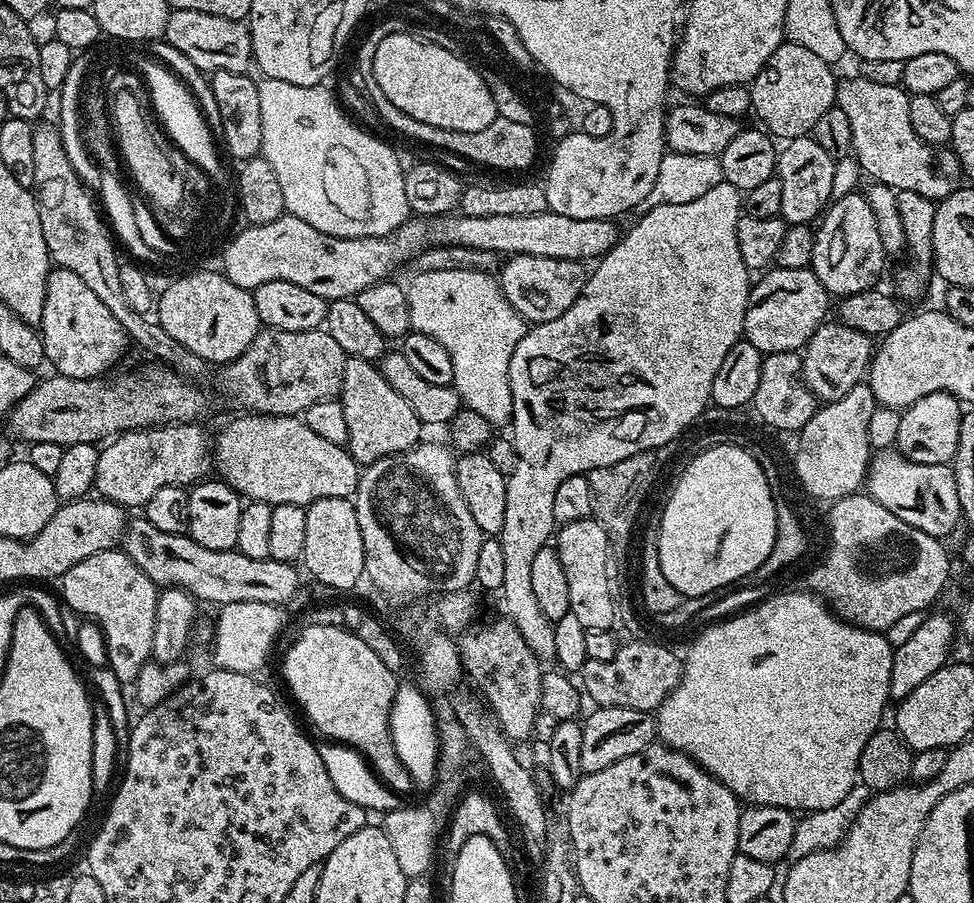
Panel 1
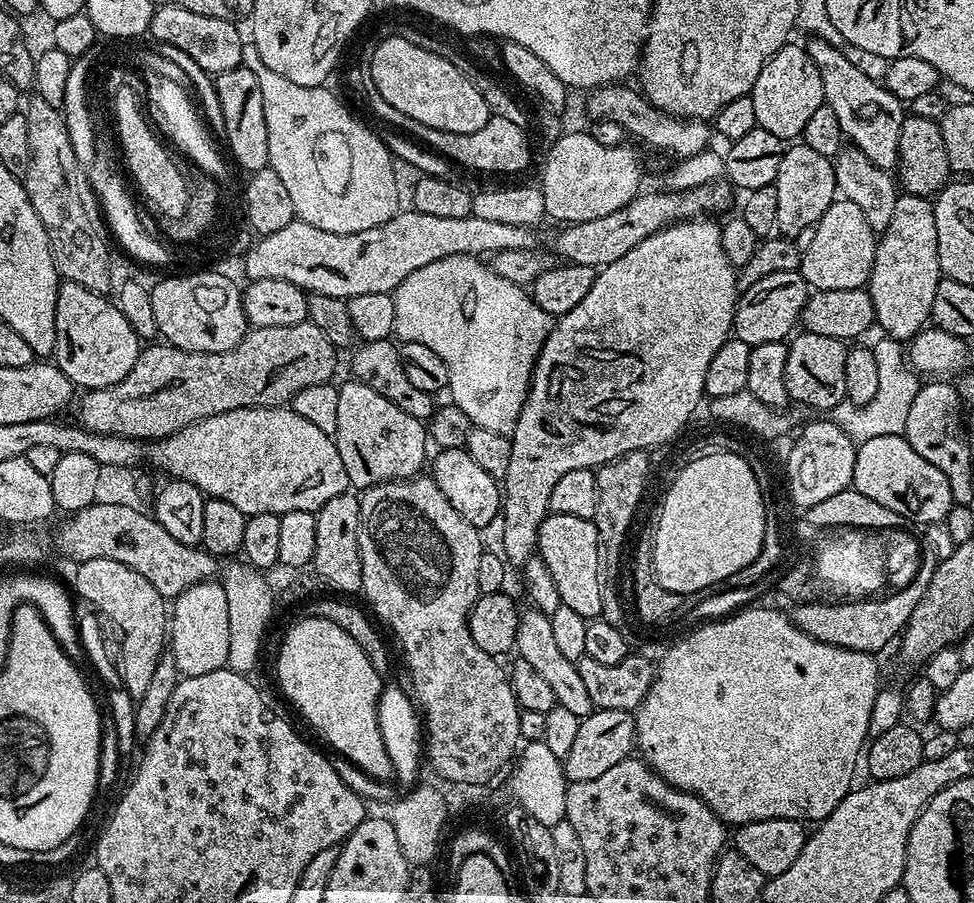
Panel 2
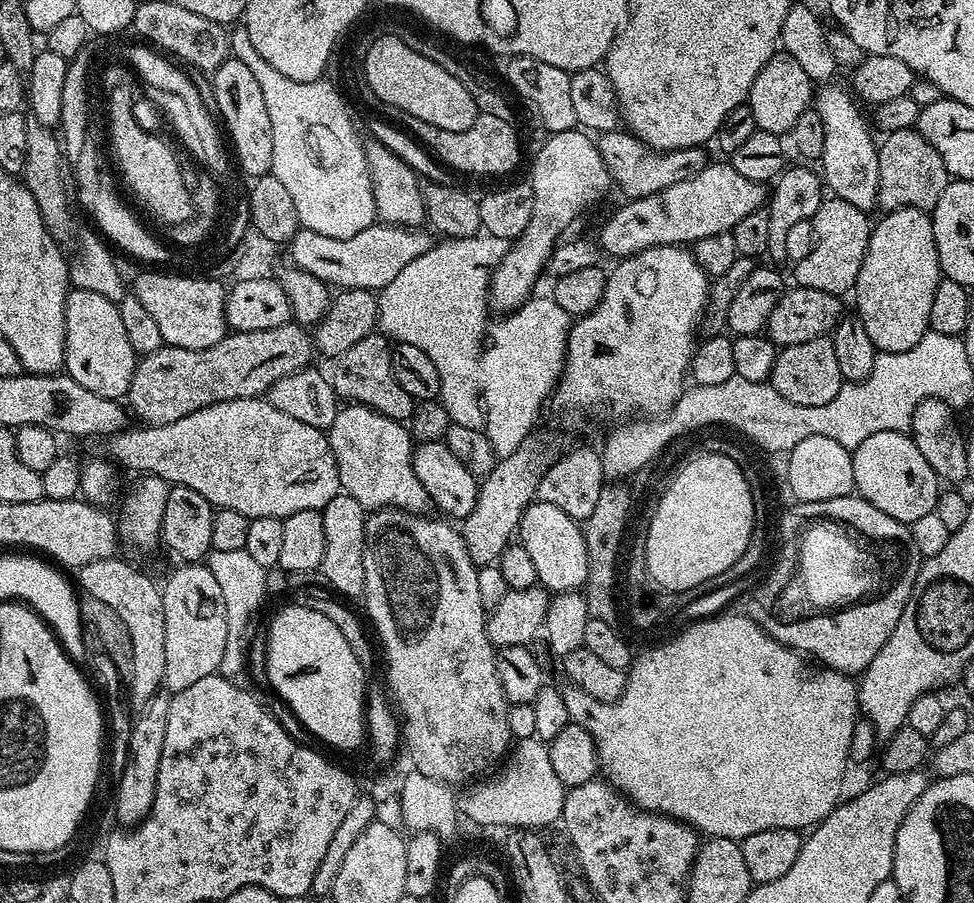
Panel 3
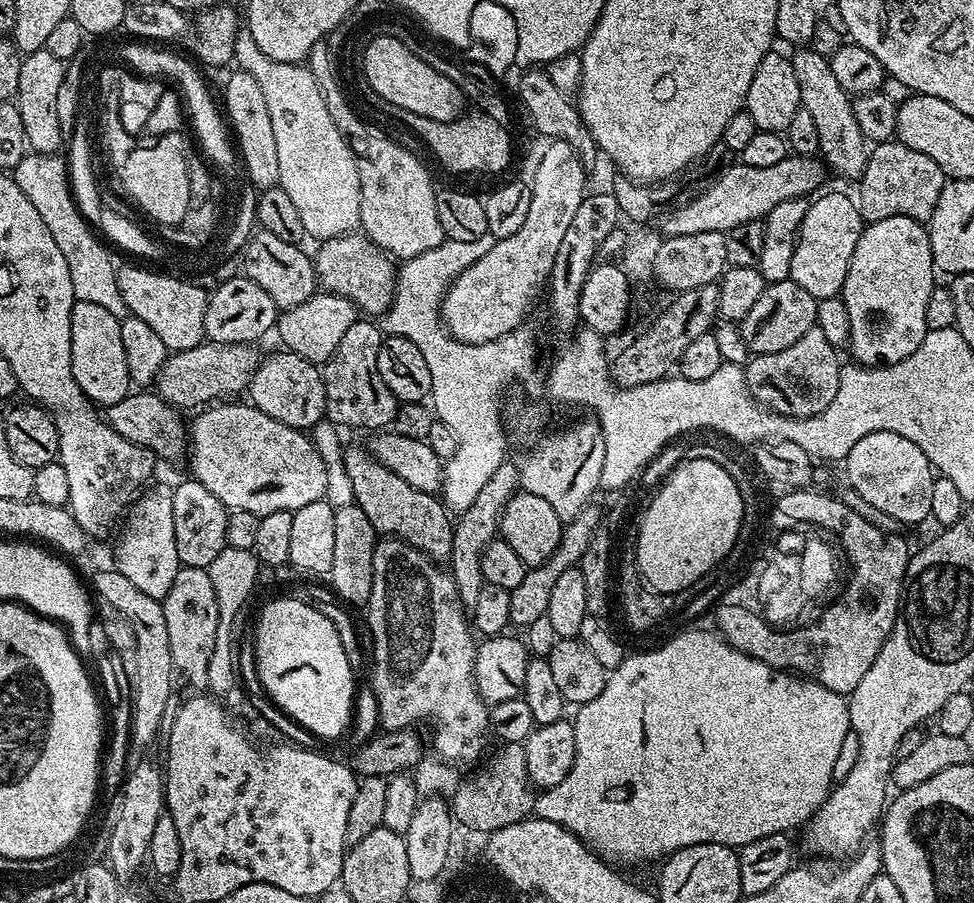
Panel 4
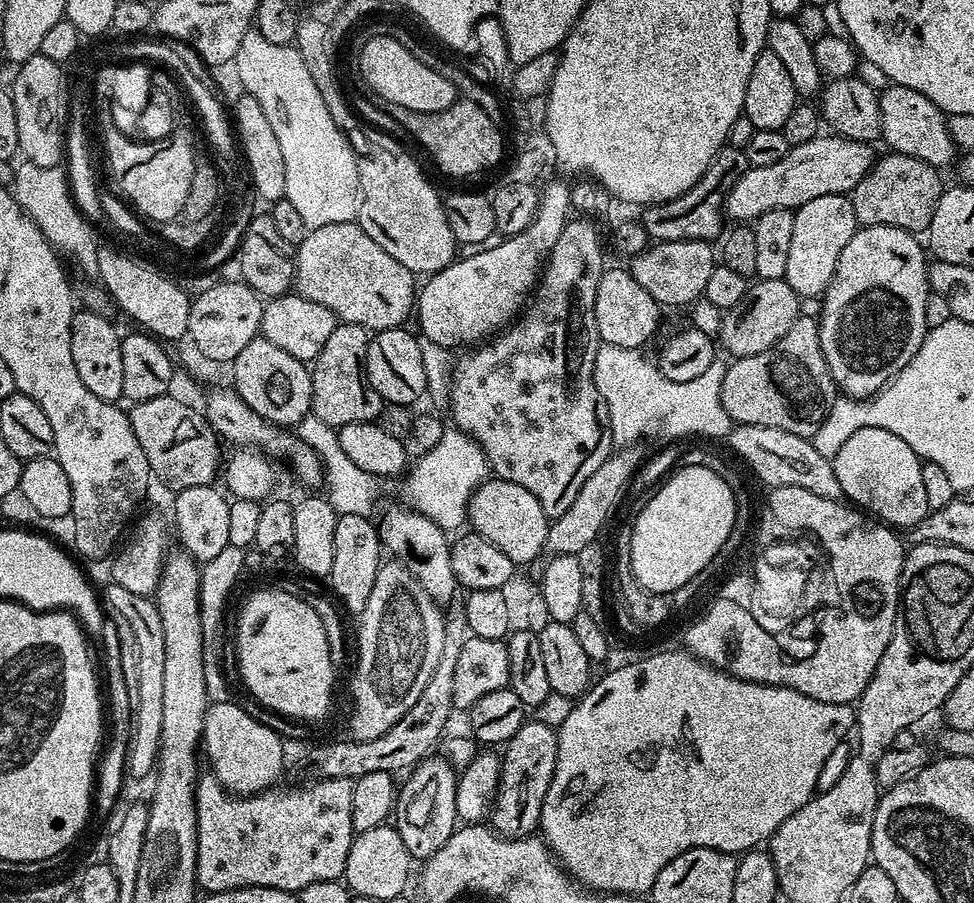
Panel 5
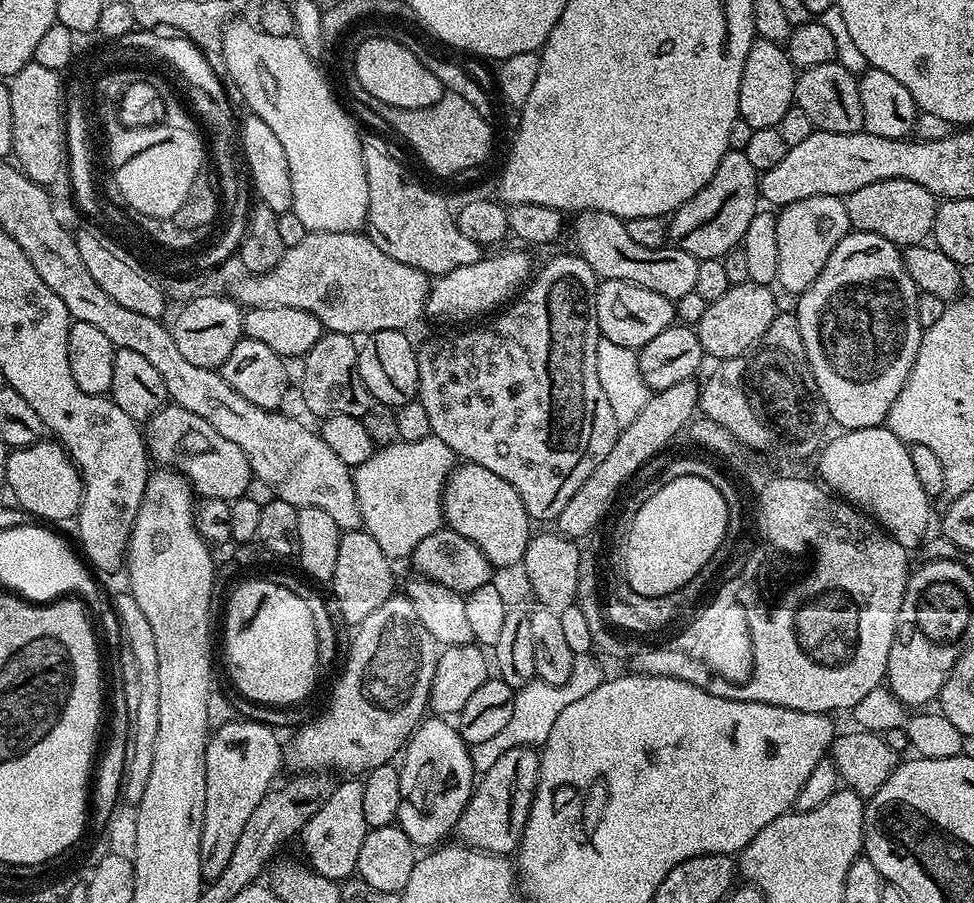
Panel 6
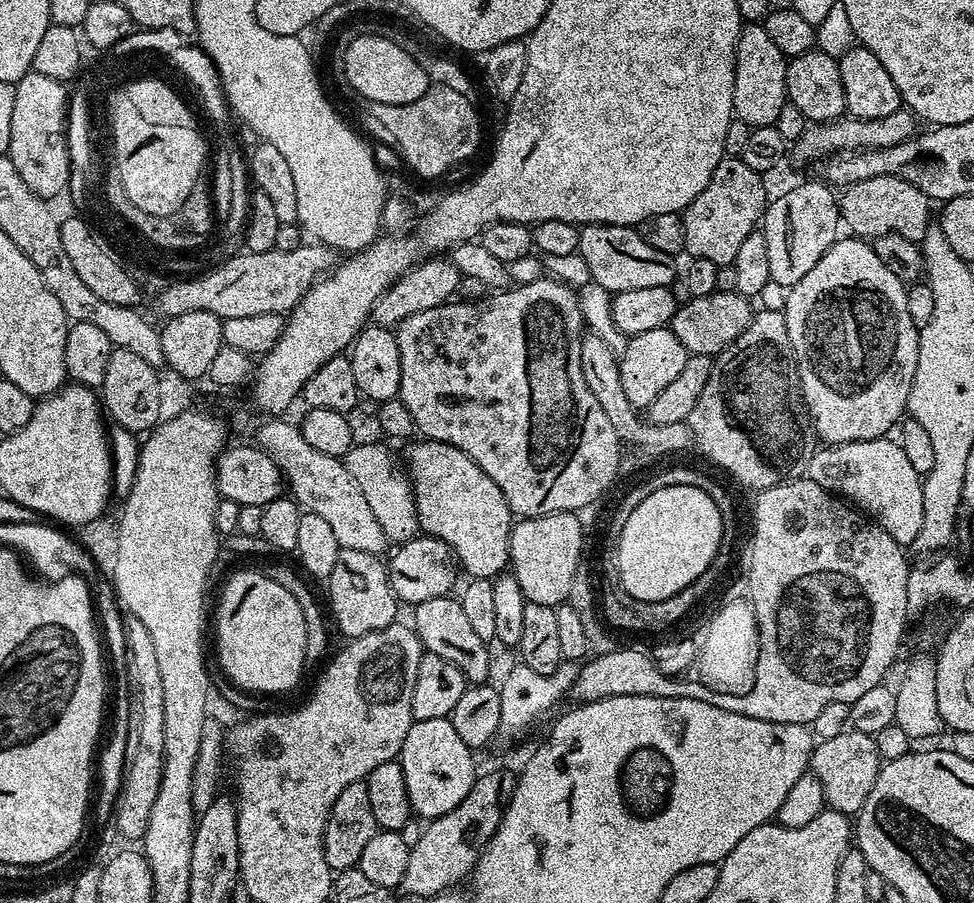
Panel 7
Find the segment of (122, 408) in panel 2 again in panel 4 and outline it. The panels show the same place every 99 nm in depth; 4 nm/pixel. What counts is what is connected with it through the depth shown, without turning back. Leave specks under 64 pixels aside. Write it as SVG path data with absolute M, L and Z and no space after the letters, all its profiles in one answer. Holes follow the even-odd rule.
M205 342L185 352L173 352L156 375L155 391L168 404L181 410L196 407L199 409L221 398L235 397L232 396L235 392L243 393L249 387L256 368L261 364L262 356L256 353L256 350L251 344Z

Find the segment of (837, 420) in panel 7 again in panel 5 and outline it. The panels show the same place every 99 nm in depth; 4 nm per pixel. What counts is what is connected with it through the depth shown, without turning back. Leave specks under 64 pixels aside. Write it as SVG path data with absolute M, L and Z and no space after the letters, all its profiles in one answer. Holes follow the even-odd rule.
M860 226L854 238L846 242L842 258L838 258L836 277L820 300L820 341L826 366L832 381L843 395L867 398L876 395L888 381L898 375L902 366L918 354L929 326L926 322L926 298L928 286L928 264L924 260L926 248L915 235L898 226Z

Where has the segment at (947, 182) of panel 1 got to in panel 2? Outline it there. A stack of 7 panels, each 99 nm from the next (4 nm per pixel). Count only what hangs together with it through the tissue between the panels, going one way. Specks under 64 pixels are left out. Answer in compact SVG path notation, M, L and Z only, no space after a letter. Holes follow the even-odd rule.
M812 38L806 47L818 74L822 74L824 103L834 110L838 126L844 132L847 143L857 148L874 166L895 169L898 164L898 134L906 115L905 105L878 80L866 78L862 70L856 69L846 58L843 47L835 48L824 38Z

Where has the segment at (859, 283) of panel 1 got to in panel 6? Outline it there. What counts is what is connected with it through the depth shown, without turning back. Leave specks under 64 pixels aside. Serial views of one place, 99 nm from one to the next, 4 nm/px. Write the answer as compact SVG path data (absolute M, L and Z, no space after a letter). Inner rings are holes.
M815 196L790 202L779 209L776 216L778 226L778 274L776 284L781 289L797 294L806 291L822 274L822 266L830 258L834 246L848 235L847 203L839 196Z

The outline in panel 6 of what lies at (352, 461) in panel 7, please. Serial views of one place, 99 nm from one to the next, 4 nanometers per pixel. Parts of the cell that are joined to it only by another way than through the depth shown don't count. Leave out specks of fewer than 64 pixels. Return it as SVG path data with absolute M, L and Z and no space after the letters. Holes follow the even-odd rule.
M428 435L424 440L405 443L404 468L384 468L383 451L373 451L366 462L352 469L356 501L360 507L363 531L378 542L382 554L393 562L411 557L412 552L430 534L442 527L444 519L444 483L448 481L458 457L442 442L442 438Z

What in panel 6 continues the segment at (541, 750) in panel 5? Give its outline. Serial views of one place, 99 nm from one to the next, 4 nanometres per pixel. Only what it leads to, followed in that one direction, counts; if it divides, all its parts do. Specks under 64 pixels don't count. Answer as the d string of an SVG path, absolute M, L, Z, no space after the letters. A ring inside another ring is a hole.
M515 748L506 750L490 770L486 770L475 781L472 797L466 802L462 814L458 818L454 832L459 843L465 848L475 848L478 852L491 852L494 856L507 857L515 853L520 835L524 832L524 824L528 821L528 807L532 804L532 795L536 792L536 783L540 777L540 754L536 748Z

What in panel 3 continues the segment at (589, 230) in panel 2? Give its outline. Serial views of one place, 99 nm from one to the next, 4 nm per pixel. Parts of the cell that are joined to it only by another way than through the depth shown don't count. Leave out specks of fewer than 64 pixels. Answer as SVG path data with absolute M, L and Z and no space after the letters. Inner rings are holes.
M709 162L705 168L695 172L690 178L686 178L682 182L674 182L674 186L666 186L654 194L637 196L624 202L628 204L622 205L601 226L598 243L609 257L616 256L615 258L633 256L647 248L657 248L667 244L692 246L702 238L710 238L710 234L731 232L734 226L738 226L738 222L742 222L742 218L746 218L746 214L761 211L766 204L766 188L765 192L764 188L765 185L761 181L742 178L742 174L738 174L738 170L734 170L731 162L724 162L724 164Z

